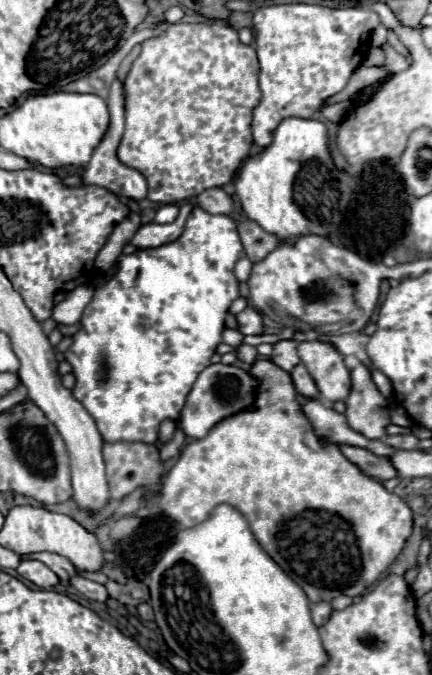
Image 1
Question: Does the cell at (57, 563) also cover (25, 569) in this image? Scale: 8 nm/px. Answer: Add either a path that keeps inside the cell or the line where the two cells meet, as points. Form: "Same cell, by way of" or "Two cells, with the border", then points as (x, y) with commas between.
Two cells, with the border (23, 560), (41, 561), (42, 563), (44, 563), (44, 565), (46, 565), (46, 567), (49, 567), (58, 576), (60, 584)

